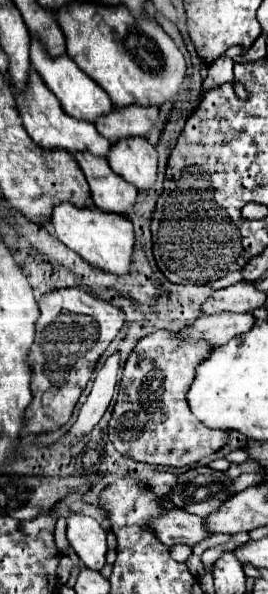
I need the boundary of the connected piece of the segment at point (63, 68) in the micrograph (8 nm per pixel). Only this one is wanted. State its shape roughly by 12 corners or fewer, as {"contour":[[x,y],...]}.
{"contour":[[32,39],[30,61],[62,109],[96,121],[110,97],[68,55]]}

